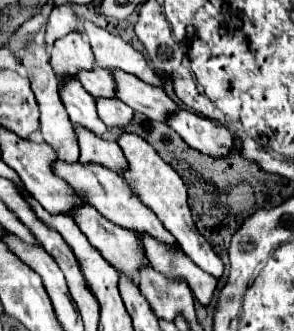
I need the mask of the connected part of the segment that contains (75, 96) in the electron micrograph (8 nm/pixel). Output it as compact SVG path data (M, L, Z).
M59 78L59 96L71 122L83 124L97 134L103 134L107 130L107 126L103 126L103 122L99 122L99 116L95 114L95 98L83 90L77 78Z

